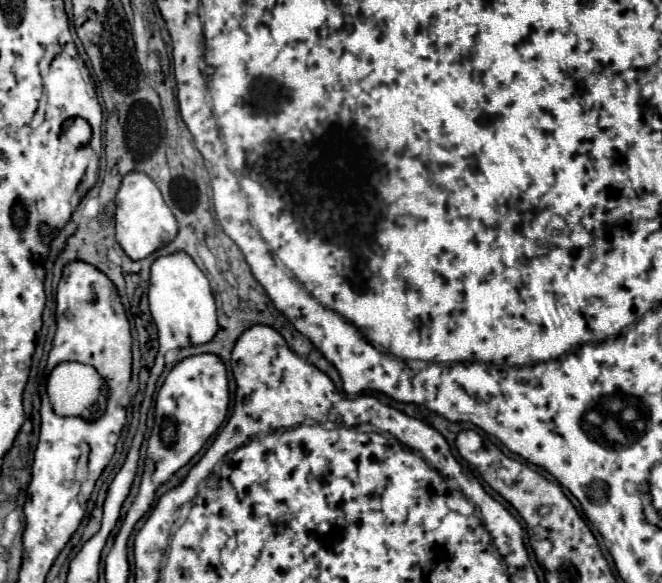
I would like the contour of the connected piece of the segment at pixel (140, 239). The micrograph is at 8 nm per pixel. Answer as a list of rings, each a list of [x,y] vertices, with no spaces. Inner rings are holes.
[[[130,171],[122,177],[122,185],[116,193],[116,241],[130,259],[144,259],[160,245],[172,241],[178,233],[176,219],[166,207],[156,183],[140,171]]]

